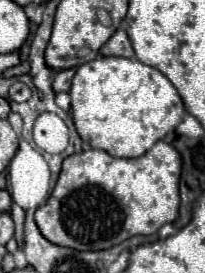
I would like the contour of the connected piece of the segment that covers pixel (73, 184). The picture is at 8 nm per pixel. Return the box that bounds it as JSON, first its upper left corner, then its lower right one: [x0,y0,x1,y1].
[34,141,180,251]

